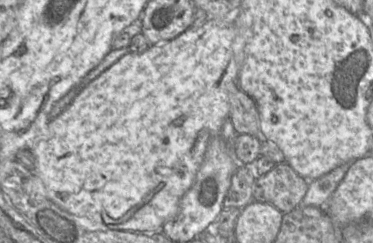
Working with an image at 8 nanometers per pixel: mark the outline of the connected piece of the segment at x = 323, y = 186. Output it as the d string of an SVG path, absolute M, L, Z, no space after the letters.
M351 162L345 163L328 174L313 180L299 206L325 206L346 175Z

